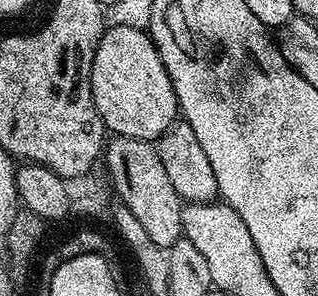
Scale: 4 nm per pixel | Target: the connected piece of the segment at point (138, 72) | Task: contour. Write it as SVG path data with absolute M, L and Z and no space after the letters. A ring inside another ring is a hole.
M133 24L106 27L105 33L101 35L91 66L91 94L95 98L95 110L99 110L99 118L113 136L156 142L179 116L177 95L171 78L163 66L163 58L157 53L148 31L144 27L136 28Z

